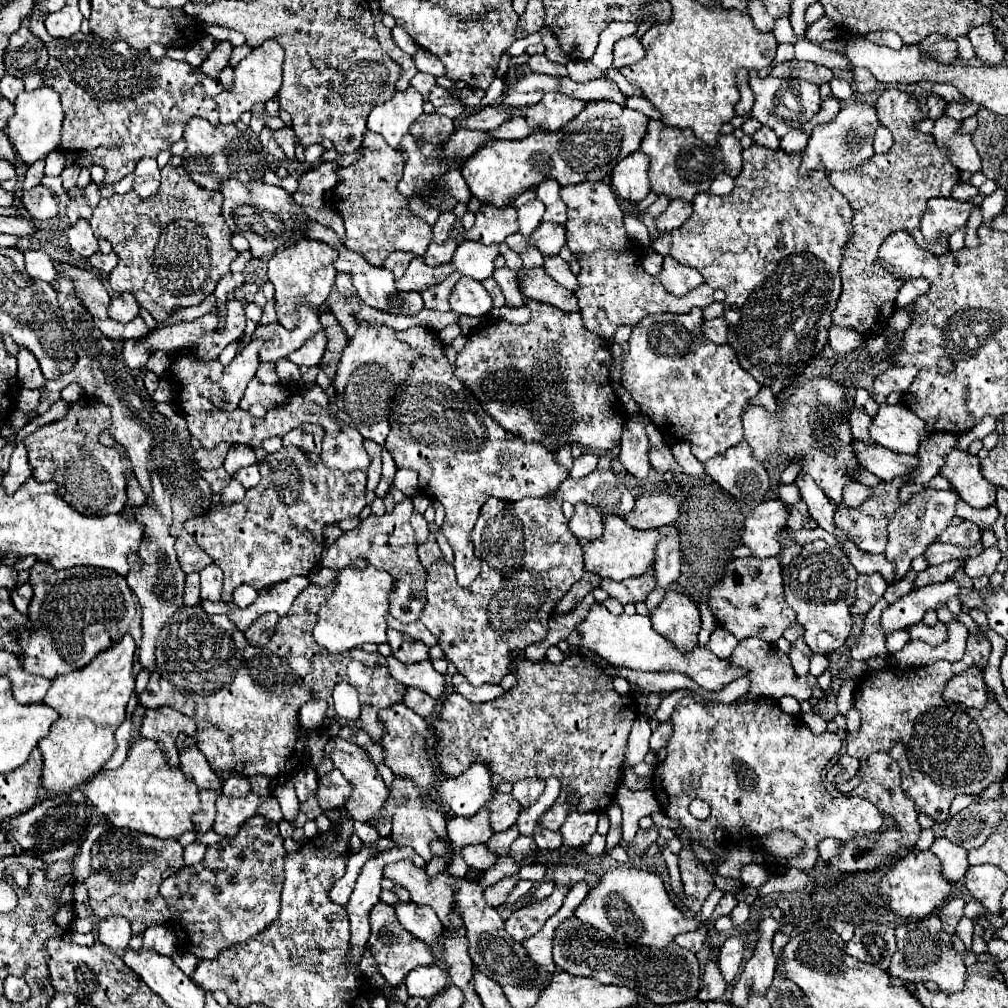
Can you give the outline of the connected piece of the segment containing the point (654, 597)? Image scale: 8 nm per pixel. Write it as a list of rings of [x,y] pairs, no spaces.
[[[655,589],[647,596],[647,600],[645,604],[650,612],[650,614],[655,610],[655,608],[662,601],[665,593],[667,593],[669,589]]]

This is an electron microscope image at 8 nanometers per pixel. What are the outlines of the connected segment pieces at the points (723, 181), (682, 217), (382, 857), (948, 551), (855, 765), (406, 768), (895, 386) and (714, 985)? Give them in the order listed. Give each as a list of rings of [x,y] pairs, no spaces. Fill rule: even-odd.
[[[721,173],[719,177],[715,177],[712,181],[709,193],[713,193],[713,195],[727,195],[727,193],[731,193],[733,187],[735,187],[733,177],[729,173]]]
[[[675,199],[667,205],[667,209],[655,219],[655,225],[659,231],[671,231],[681,227],[691,215],[691,203],[683,199]]]
[[[395,847],[385,853],[377,853],[373,859],[364,864],[351,893],[351,899],[347,903],[347,913],[351,921],[351,945],[353,945],[353,953],[349,957],[353,957],[353,961],[361,957],[361,949],[367,945],[369,939],[369,913],[373,905],[379,903],[381,895],[379,881],[383,877],[383,865],[406,859],[419,867],[427,865],[425,860],[410,847]]]
[[[977,541],[973,547],[969,549],[961,549],[961,547],[955,547],[955,545],[947,545],[947,543],[933,543],[927,551],[925,551],[925,557],[929,561],[929,565],[941,565],[945,561],[951,561],[951,559],[969,559],[969,557],[977,557],[979,553],[983,553],[983,543]]]
[[[839,757],[838,764],[846,770],[836,778],[836,781],[841,781],[841,783],[849,781],[854,777],[859,768],[859,761],[853,757]]]
[[[397,703],[389,709],[381,711],[381,719],[385,721],[385,733],[381,747],[387,753],[385,765],[395,773],[395,775],[405,775],[413,777],[415,785],[419,789],[431,789],[437,785],[437,771],[429,763],[427,755],[427,735],[429,735],[429,725],[423,717],[419,717],[415,711],[411,711],[407,705]]]
[[[913,365],[887,369],[885,373],[881,373],[875,379],[875,393],[881,393],[881,395],[889,395],[891,391],[905,393],[905,389],[909,389],[909,385],[913,383],[913,379],[917,377],[917,371],[919,369],[913,367]]]
[[[711,945],[709,961],[707,961],[705,971],[703,971],[703,987],[697,995],[701,1001],[715,1001],[725,993],[727,983],[725,983],[721,969],[717,965],[717,955],[719,955],[719,945]]]

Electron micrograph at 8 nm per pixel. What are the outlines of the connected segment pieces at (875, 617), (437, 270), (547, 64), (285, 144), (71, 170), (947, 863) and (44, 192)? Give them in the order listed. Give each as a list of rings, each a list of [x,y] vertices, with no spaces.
[[[885,599],[877,601],[869,613],[865,615],[865,629],[861,633],[861,637],[857,639],[857,645],[851,647],[851,657],[857,661],[869,661],[875,657],[889,657],[889,651],[885,647],[885,635],[881,633],[879,627],[879,619],[881,619],[881,611],[887,607],[889,603]]]
[[[415,257],[407,267],[405,275],[397,281],[397,289],[401,291],[421,291],[429,285],[437,285],[451,275],[451,265],[429,267],[421,257]]]
[[[533,55],[533,57],[529,59],[527,67],[529,67],[533,73],[545,73],[545,75],[561,75],[561,77],[565,77],[565,75],[567,75],[567,69],[565,69],[565,65],[553,63],[553,61],[549,61],[545,55]]]
[[[291,127],[277,129],[277,131],[275,131],[275,139],[277,139],[277,143],[283,147],[287,159],[293,159],[293,157],[295,157],[295,133],[291,131]]]
[[[73,163],[73,165],[67,165],[67,167],[63,169],[63,173],[61,173],[61,181],[63,181],[63,187],[65,187],[65,191],[67,191],[69,187],[75,187],[75,181],[77,181],[77,175],[79,175],[79,171],[81,171],[81,165],[77,165],[77,163]]]
[[[947,837],[935,839],[931,851],[941,859],[943,875],[955,883],[959,883],[967,871],[967,851],[961,845],[947,841]]]
[[[35,185],[33,189],[23,193],[23,205],[35,219],[49,219],[55,217],[59,207],[55,195],[45,185]]]

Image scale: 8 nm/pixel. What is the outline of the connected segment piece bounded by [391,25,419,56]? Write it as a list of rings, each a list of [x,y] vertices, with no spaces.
[[[396,25],[391,33],[396,45],[411,56],[417,51],[418,45],[414,39],[400,26]]]

